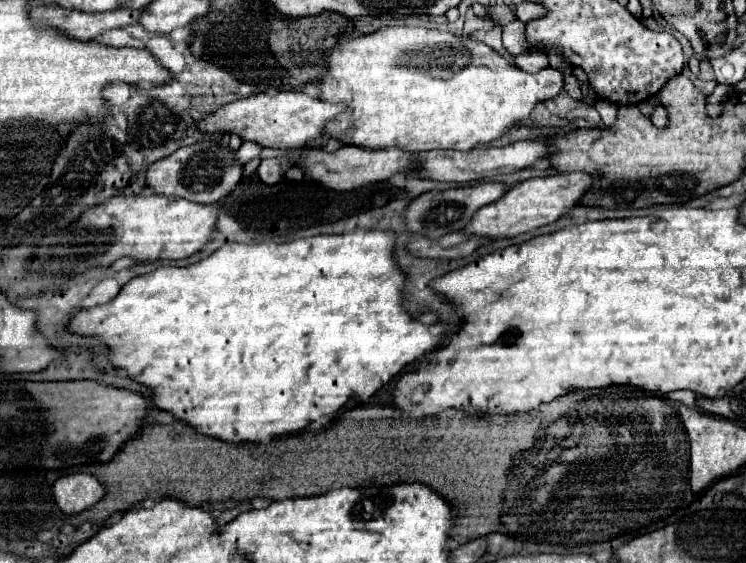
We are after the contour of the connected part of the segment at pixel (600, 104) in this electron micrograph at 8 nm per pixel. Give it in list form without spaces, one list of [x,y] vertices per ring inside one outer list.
[[[598,100],[596,102],[596,110],[602,114],[602,122],[606,126],[612,126],[616,122],[616,106],[606,102],[606,100]]]

